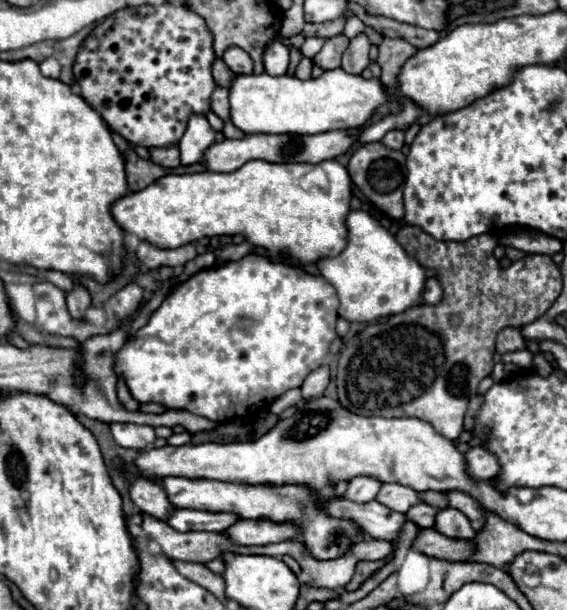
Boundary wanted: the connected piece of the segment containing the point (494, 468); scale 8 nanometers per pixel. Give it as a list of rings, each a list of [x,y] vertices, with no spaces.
[[[474,446],[464,456],[466,456],[468,472],[476,480],[492,480],[492,478],[496,478],[500,474],[500,462],[498,462],[498,458],[492,452],[488,452],[486,448]]]

